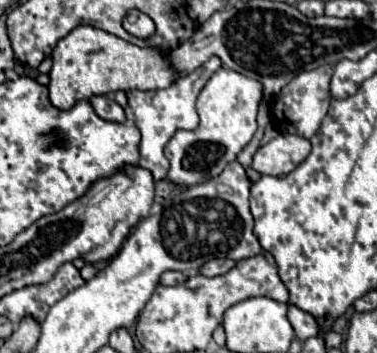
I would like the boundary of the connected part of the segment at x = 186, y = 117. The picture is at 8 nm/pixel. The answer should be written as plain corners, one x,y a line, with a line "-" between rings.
211,58
209,62
205,62
203,66
199,66
197,70
187,74
185,78
179,78
175,84
171,84
165,90
149,90
149,92
129,90
127,92
129,104
125,108
125,114
127,114
127,118
135,120
137,128
141,132
141,146
139,146
141,158
139,158
139,164
143,168
151,170
155,180
161,180
161,178
167,176
169,162
167,162
167,158
163,154
163,148
169,142
169,138
177,130
195,130
197,128
199,116
197,116
197,110
195,110
195,98
199,96
201,88
207,84
211,74
217,72
219,68
221,68
221,60
219,58

